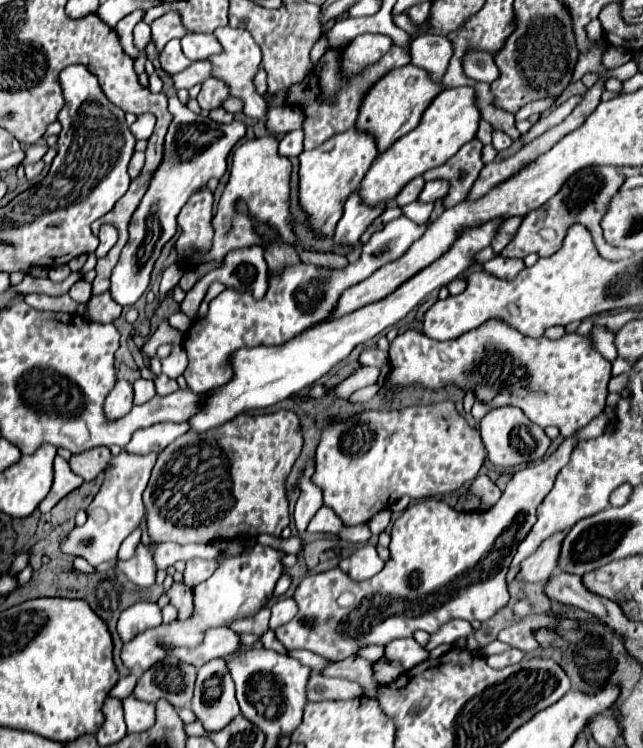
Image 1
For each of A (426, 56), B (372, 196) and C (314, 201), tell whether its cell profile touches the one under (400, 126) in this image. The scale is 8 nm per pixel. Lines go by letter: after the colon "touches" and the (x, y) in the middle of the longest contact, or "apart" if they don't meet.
A: touches (426, 71)
B: touches (416, 126)
C: touches (369, 136)

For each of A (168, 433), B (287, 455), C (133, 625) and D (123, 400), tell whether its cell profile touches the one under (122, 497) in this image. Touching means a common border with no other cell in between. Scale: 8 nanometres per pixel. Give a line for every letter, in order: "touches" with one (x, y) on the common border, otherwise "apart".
A: touches (138, 454)
B: touches (146, 486)
C: apart
D: apart

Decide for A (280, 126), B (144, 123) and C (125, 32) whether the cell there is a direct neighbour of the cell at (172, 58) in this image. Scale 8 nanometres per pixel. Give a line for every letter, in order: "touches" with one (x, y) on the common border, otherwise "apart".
A: apart
B: apart
C: apart

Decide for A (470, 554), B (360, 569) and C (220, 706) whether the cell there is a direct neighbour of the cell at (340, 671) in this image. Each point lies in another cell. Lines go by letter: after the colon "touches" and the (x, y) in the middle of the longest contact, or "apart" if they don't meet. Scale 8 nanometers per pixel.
A: touches (344, 658)
B: apart
C: apart

